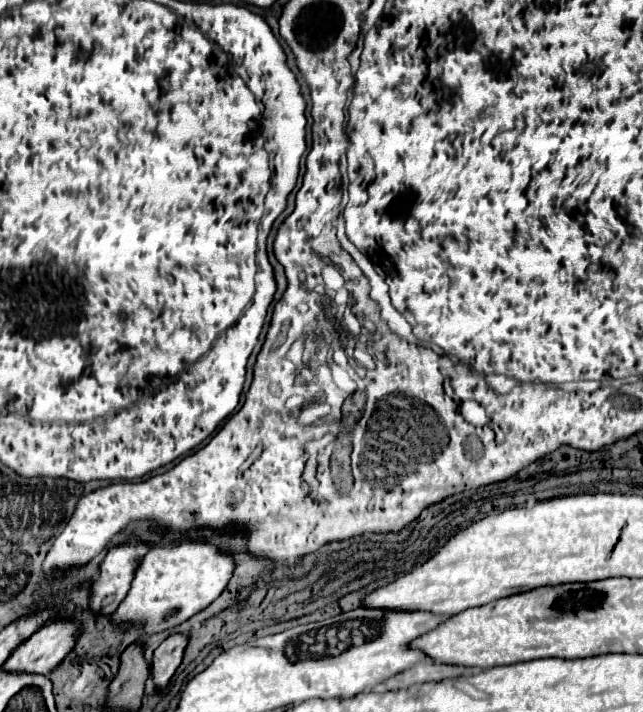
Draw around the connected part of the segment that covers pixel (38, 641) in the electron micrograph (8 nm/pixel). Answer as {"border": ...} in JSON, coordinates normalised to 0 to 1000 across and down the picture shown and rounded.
{"border":[[[104,871],[67,879],[17,916],[17,921],[8,927],[2,941],[76,947],[114,910],[120,896],[117,890],[120,890],[120,879]]]}

